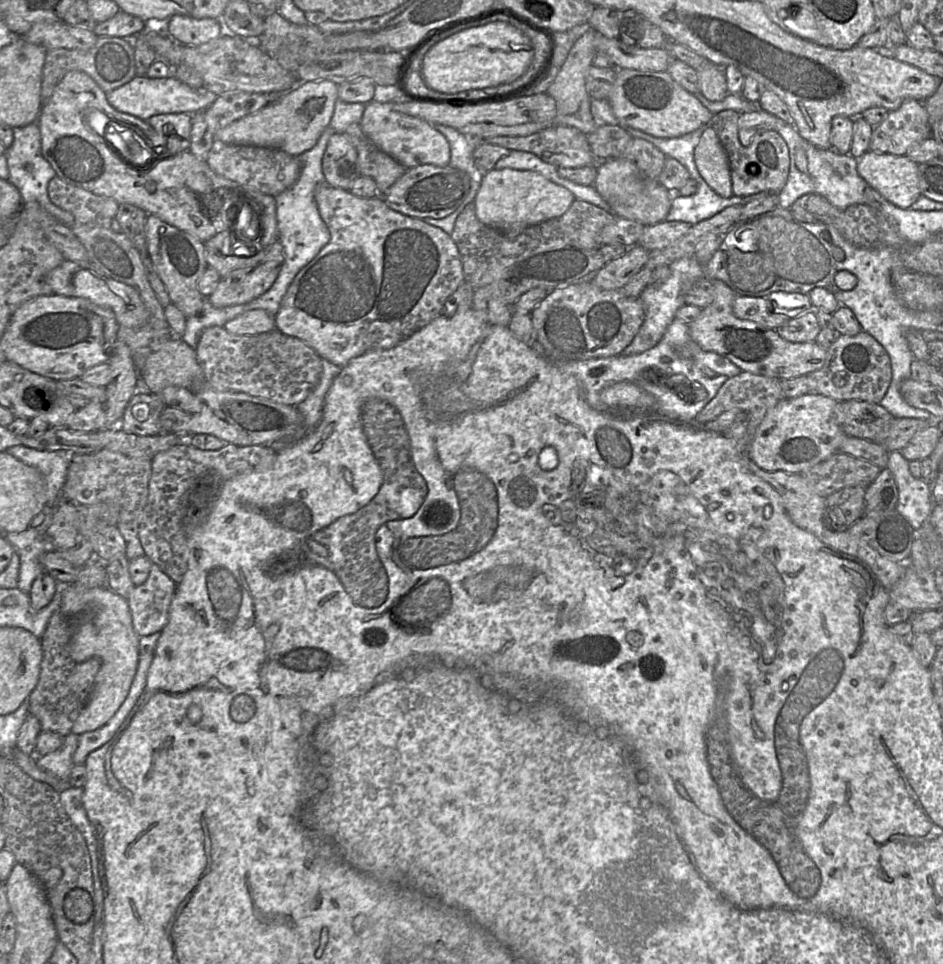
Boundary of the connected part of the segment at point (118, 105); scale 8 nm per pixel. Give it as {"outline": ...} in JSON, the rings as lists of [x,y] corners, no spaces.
{"outline":[[[173,74],[167,78],[135,76],[130,82],[106,93],[109,104],[116,110],[147,121],[158,114],[203,112],[217,98],[214,93],[202,88],[195,90],[181,82]]]}

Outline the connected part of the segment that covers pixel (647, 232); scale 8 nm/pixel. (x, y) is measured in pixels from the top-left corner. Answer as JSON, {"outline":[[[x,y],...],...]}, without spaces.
{"outline":[[[663,221],[644,227],[637,245],[648,251],[662,249],[682,237],[691,225],[680,221]]]}

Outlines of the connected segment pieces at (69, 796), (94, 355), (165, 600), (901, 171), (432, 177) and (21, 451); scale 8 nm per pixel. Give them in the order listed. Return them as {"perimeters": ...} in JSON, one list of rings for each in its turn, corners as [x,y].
{"perimeters":[[[[69,787],[61,791],[59,794],[60,802],[66,814],[84,837],[89,852],[91,871],[93,872],[92,879],[95,884],[98,901],[95,922],[98,922],[102,919],[103,892],[98,871],[97,840],[95,837],[93,825],[89,821],[86,810],[82,803],[83,787]]],[[[50,294],[44,296],[34,297],[23,303],[12,315],[10,322],[5,330],[2,337],[1,345],[4,350],[6,359],[12,361],[21,367],[34,372],[36,374],[54,379],[56,381],[65,381],[73,378],[79,378],[89,368],[107,362],[108,360],[108,349],[117,339],[117,333],[119,330],[119,323],[117,322],[115,313],[107,308],[98,306],[92,303],[90,300],[81,297],[68,297],[57,294]]],[[[152,563],[147,580],[134,587],[126,600],[136,634],[161,632],[168,622],[169,608],[176,585],[156,564]]],[[[867,151],[858,158],[858,174],[885,199],[909,209],[922,195],[918,165],[907,155]]],[[[421,165],[406,172],[389,188],[383,197],[386,204],[403,215],[415,218],[442,219],[452,214],[464,201],[470,189],[470,177],[457,168]]],[[[17,445],[5,451],[28,466],[37,469],[45,478],[49,505],[58,505],[67,477],[68,467],[75,455],[70,450],[40,451]]]]}

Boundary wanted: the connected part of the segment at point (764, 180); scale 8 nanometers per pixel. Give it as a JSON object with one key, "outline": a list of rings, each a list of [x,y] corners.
{"outline":[[[723,110],[714,114],[709,123],[728,156],[733,195],[744,197],[759,192],[779,193],[787,182],[790,166],[786,142],[777,131],[766,130],[757,132],[750,144],[744,146],[738,137],[738,118],[738,112]]]}

